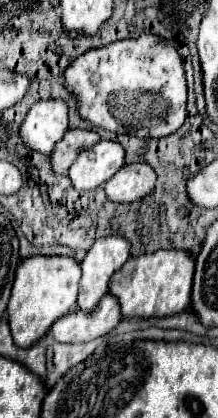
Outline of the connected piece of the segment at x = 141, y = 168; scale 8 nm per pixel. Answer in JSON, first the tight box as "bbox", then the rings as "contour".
{"bbox":[104,162,156,202],"contour":[[[146,162],[124,164],[110,180],[104,182],[106,196],[112,202],[134,202],[152,192],[156,182],[156,172]]]}

